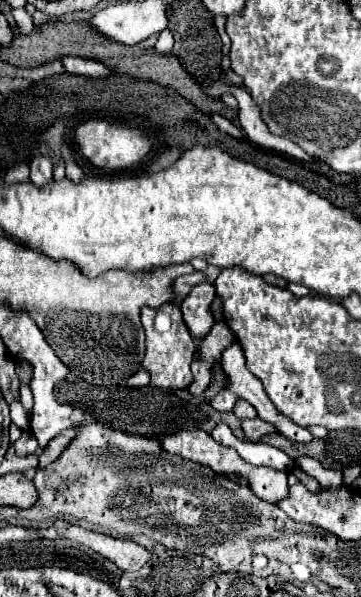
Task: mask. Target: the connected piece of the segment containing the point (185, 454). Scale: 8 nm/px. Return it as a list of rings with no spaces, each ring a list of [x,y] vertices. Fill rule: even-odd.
[[[201,428],[169,434],[167,438],[163,438],[163,448],[181,458],[209,466],[211,470],[221,474],[233,474],[233,458],[241,458],[235,448],[217,444],[211,434]]]

